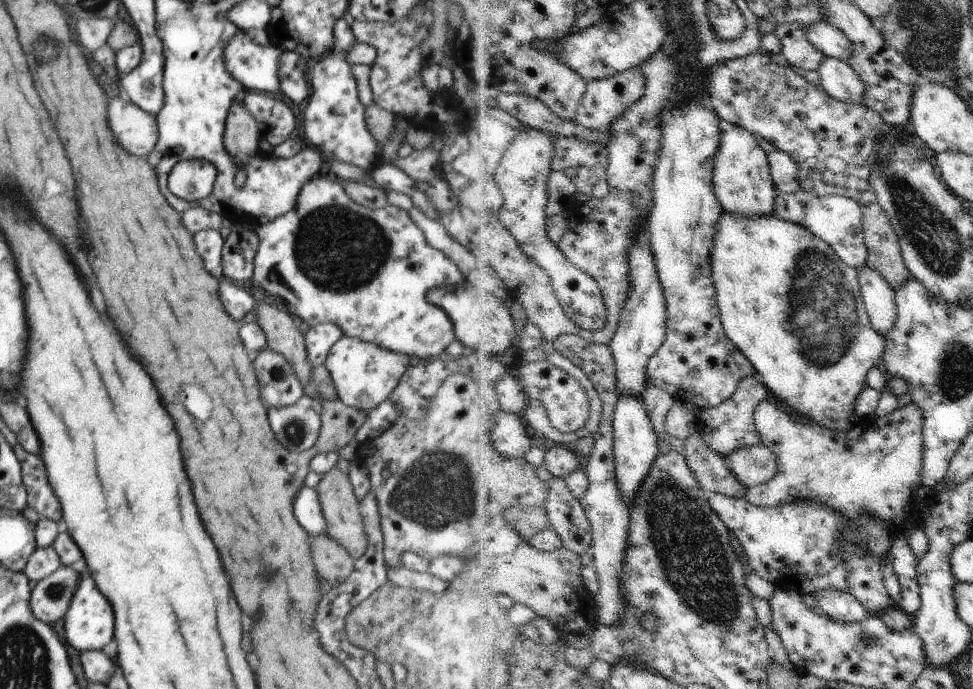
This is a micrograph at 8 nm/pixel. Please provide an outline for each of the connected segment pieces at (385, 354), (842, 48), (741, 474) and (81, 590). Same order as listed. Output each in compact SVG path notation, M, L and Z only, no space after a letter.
M344 336L331 346L325 360L338 399L346 406L367 412L389 398L396 384L400 382L402 374L408 370L409 364L410 357L406 354L386 350L376 344L362 342L358 338Z
M814 22L808 24L808 38L823 50L830 58L839 58L850 62L854 56L854 42L841 28L832 23Z
M764 443L736 450L728 461L736 476L749 488L772 482L780 472L778 454Z
M84 570L80 572L78 586L74 590L70 608L64 616L64 636L70 646L80 652L100 650L114 638L114 612L110 602L102 596L102 592L96 588L92 576Z

